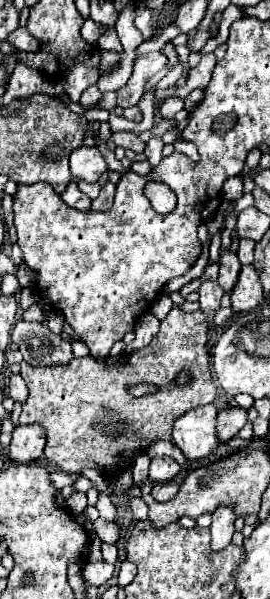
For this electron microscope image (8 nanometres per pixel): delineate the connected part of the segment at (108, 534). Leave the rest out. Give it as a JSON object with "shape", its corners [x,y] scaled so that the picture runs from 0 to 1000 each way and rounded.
{"shape":[[[378,863],[348,870],[348,890],[378,900],[378,907],[415,907],[430,910],[444,900],[444,880],[430,873],[400,873]]]}

